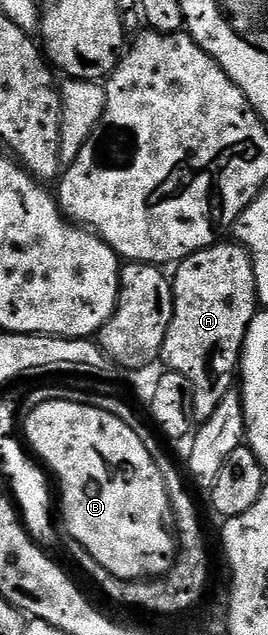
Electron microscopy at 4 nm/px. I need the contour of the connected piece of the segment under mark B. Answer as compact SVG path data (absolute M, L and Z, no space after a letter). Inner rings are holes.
M76 398L47 400L42 402L42 406L31 409L27 416L22 424L27 447L43 461L54 480L56 475L60 483L61 500L59 496L58 504L64 507L67 535L78 541L102 567L110 570L110 574L123 580L155 580L169 575L178 555L172 499L168 497L166 482L155 458L150 450L146 450L136 431L114 414L82 404Z

